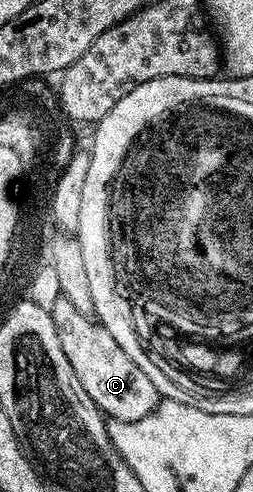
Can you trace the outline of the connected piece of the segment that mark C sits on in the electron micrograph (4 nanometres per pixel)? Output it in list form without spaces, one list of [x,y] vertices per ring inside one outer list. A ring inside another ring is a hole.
[[[64,297],[51,306],[53,322],[59,332],[59,344],[67,360],[71,360],[71,368],[75,368],[75,376],[79,376],[79,384],[83,384],[83,392],[95,400],[101,413],[118,422],[134,422],[143,420],[150,414],[159,401],[155,384],[147,380],[147,376],[135,365],[135,360],[127,356],[125,346],[111,337],[111,332],[103,328],[101,323],[92,317],[83,315]]]

